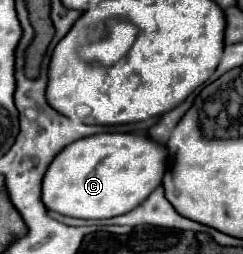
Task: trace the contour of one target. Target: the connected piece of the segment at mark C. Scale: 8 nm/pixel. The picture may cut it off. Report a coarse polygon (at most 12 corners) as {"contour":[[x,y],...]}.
{"contour":[[87,136],[51,162],[49,210],[113,218],[163,184],[167,146]]}

